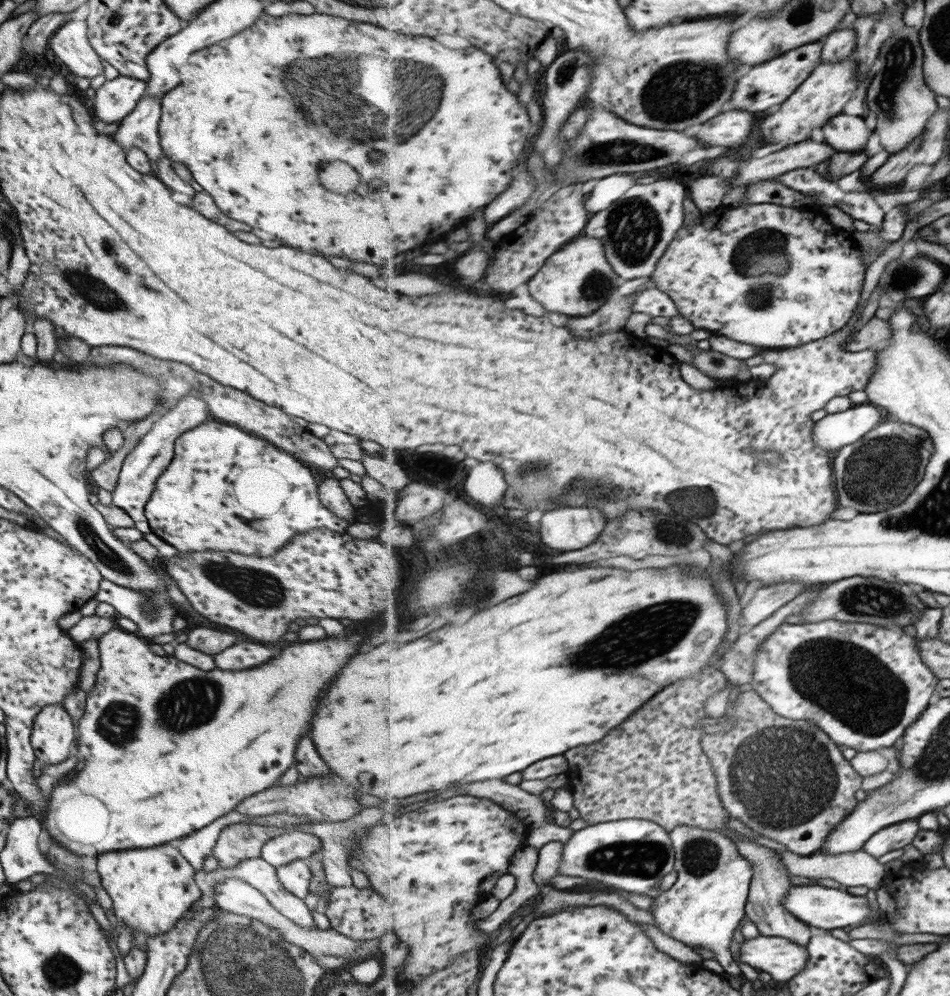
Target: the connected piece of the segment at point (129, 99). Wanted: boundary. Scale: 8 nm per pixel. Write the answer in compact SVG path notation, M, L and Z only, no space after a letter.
M125 75L106 80L94 92L93 116L103 124L120 122L139 102L146 82Z

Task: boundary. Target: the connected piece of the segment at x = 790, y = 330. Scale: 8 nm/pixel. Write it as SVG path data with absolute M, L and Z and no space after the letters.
M753 204L753 206L735 208L735 210L721 210L721 214L701 214L695 224L684 224L678 230L677 238L669 244L669 248L656 264L653 279L656 287L667 293L676 302L680 315L690 320L695 328L701 328L711 334L723 335L737 342L786 351L788 348L795 348L828 337L845 325L851 324L856 313L855 308L861 298L863 284L865 284L866 267L860 244L854 240L851 232L837 228L826 217L821 218L821 214L815 216L811 212L801 212L801 210L789 208L789 206Z

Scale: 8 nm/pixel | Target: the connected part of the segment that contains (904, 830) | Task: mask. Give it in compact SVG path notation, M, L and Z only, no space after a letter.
M917 818L892 824L869 838L861 850L879 859L888 852L908 847L920 830Z

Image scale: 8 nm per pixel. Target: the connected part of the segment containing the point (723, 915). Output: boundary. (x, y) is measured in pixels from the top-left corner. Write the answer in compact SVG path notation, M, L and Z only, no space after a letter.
M682 824L672 830L672 838L676 850L677 872L676 882L655 898L651 914L660 930L668 936L681 941L690 948L705 948L715 952L714 958L723 966L723 970L738 980L742 980L741 968L733 960L731 942L739 922L746 916L746 905L749 900L750 865L738 850L736 842L716 830L705 830L696 826Z

